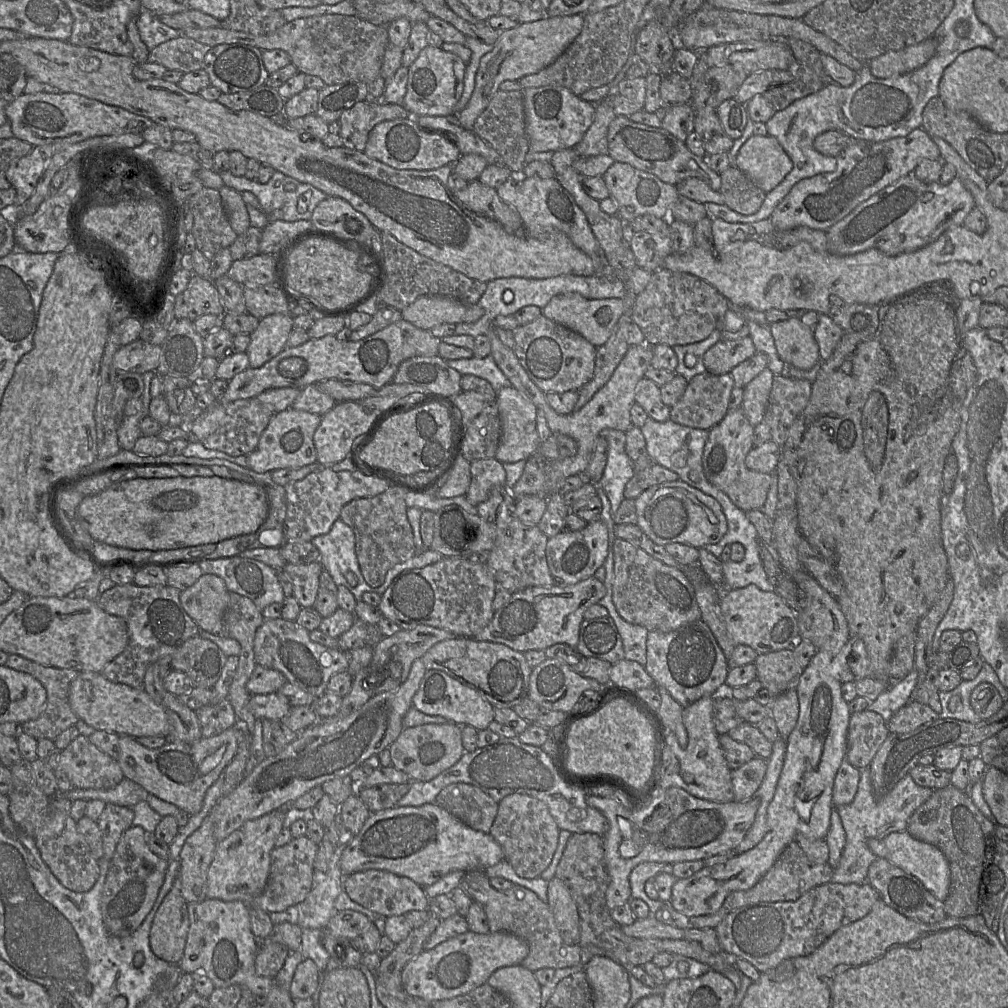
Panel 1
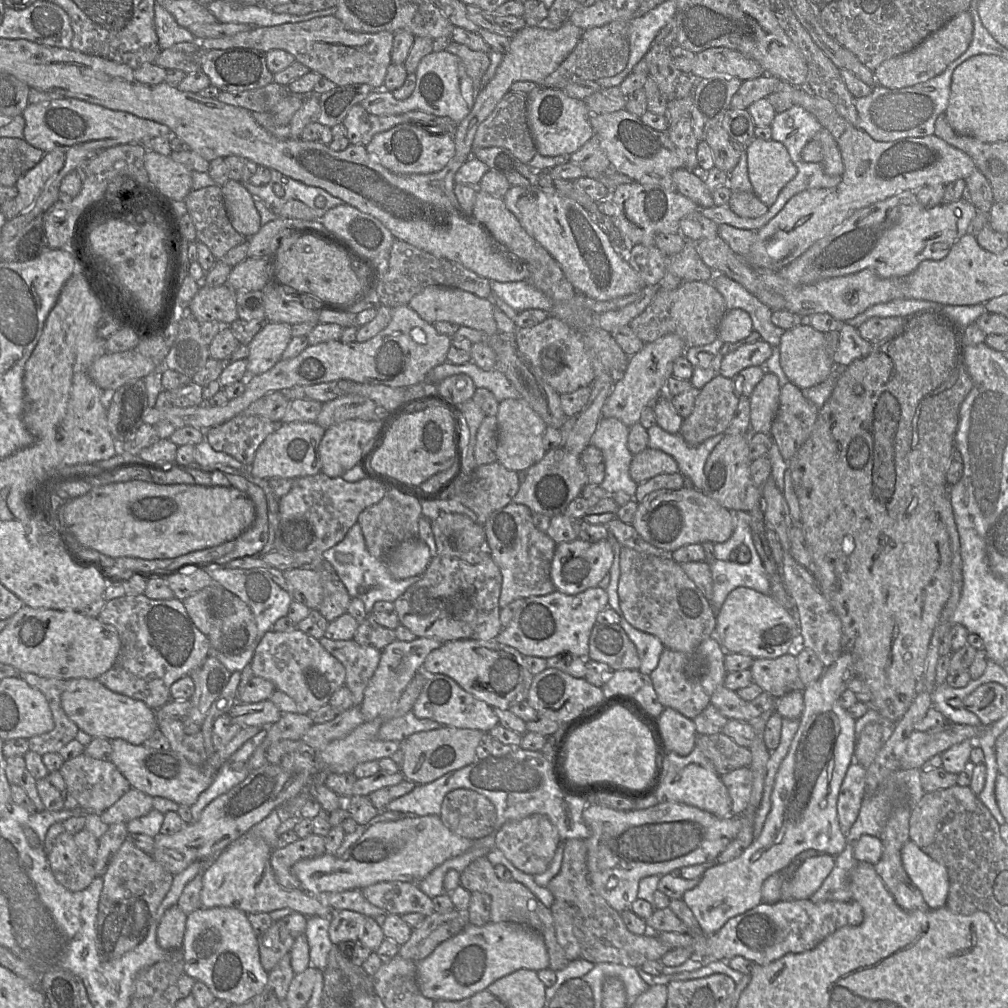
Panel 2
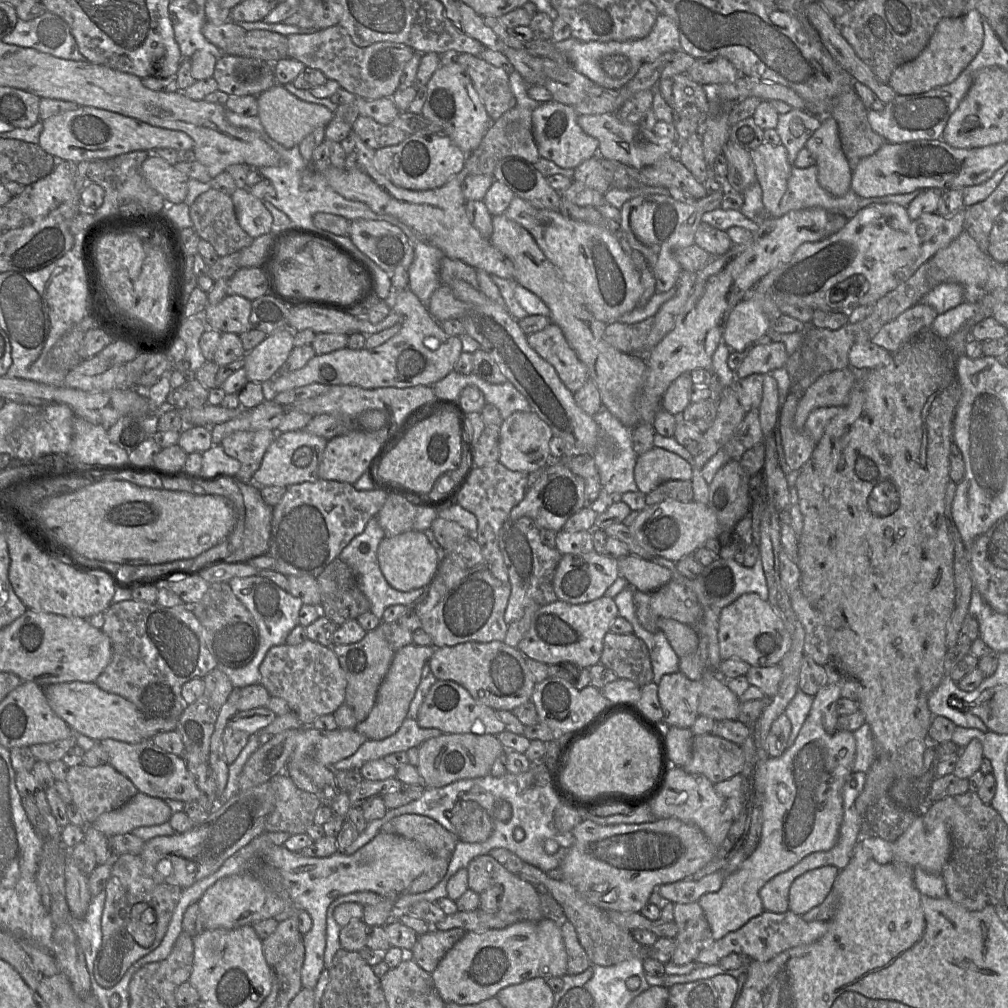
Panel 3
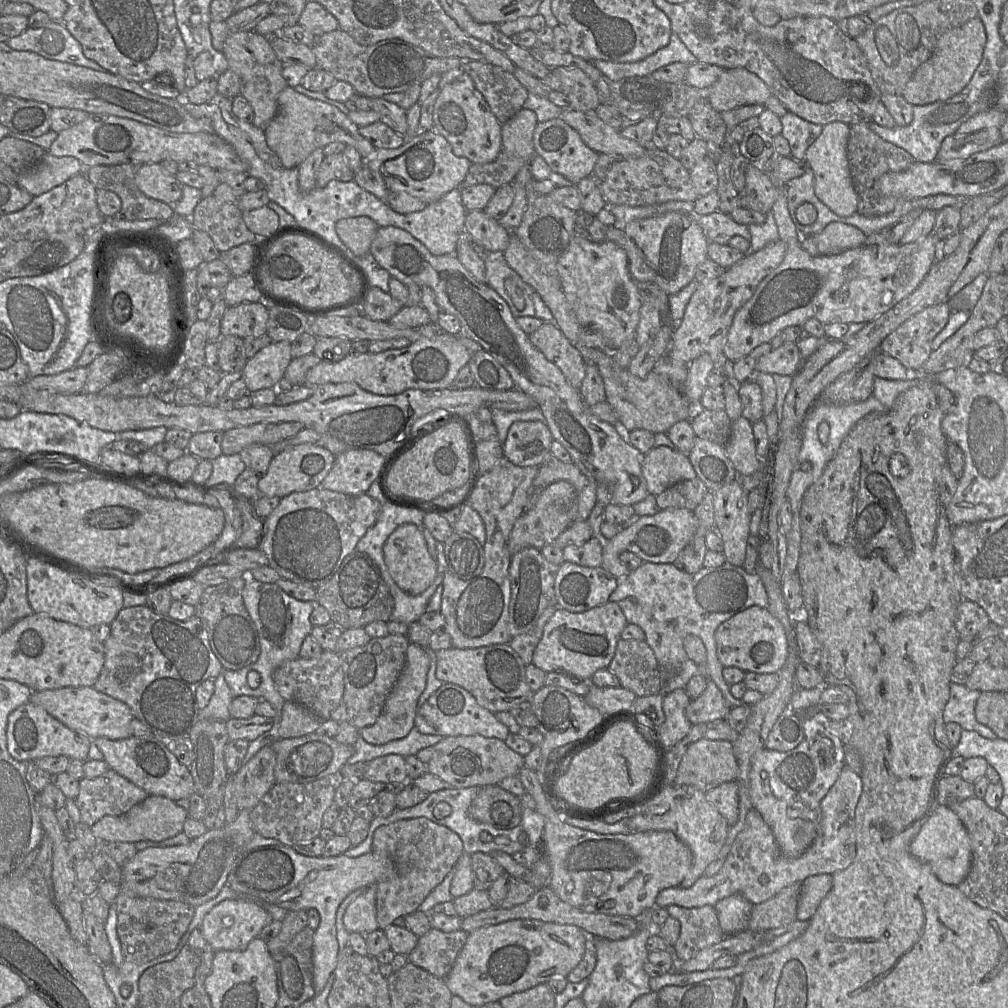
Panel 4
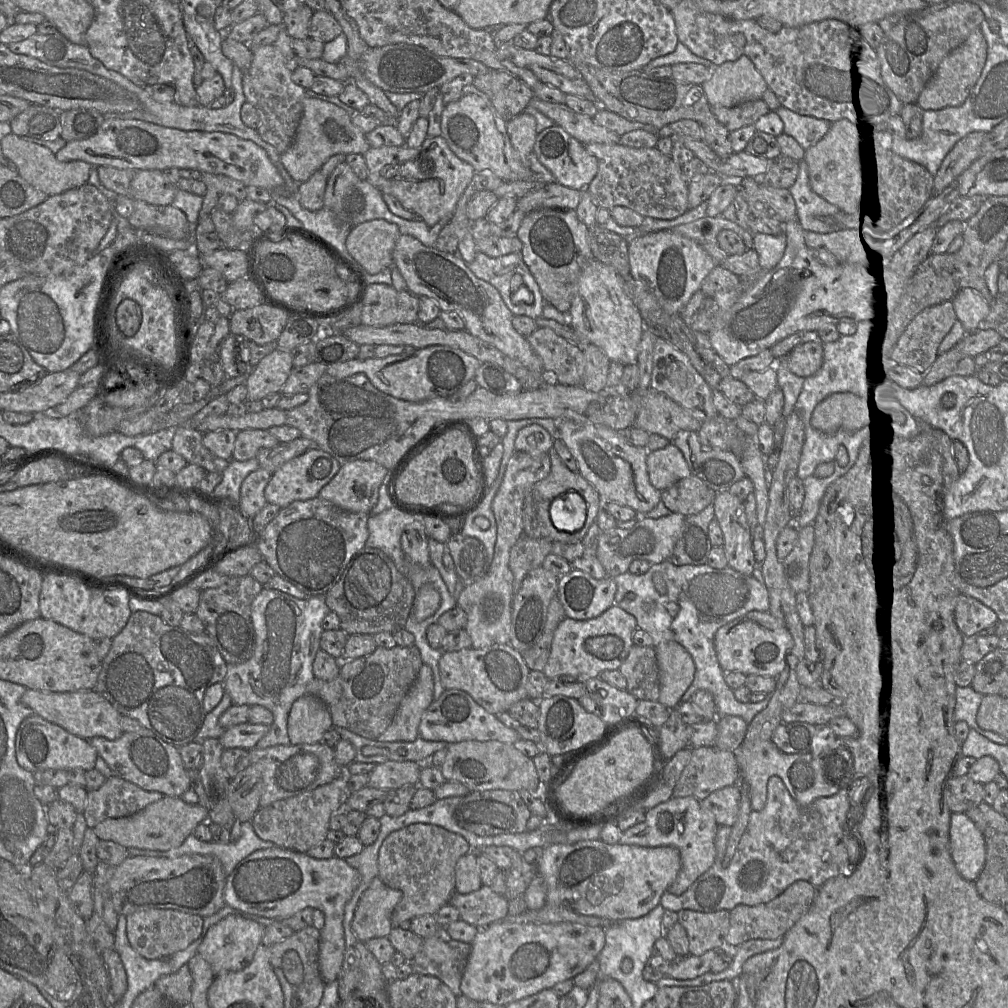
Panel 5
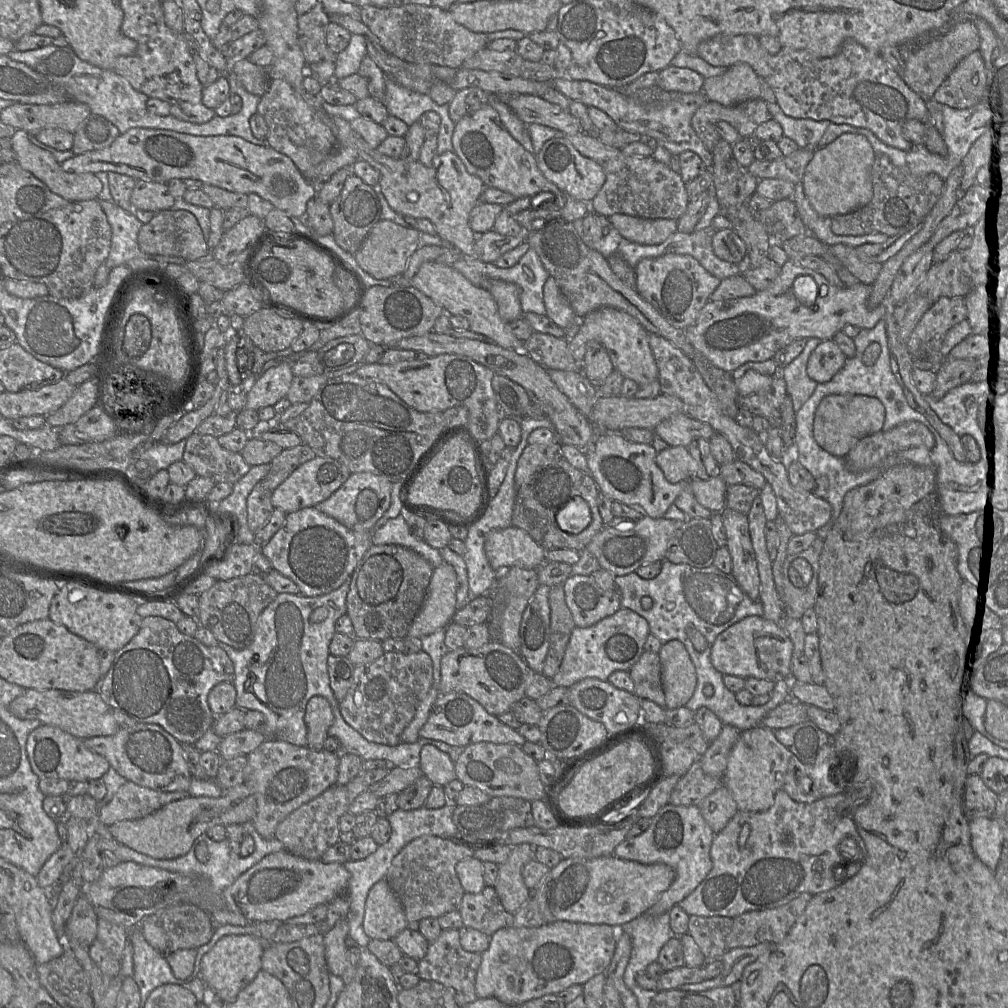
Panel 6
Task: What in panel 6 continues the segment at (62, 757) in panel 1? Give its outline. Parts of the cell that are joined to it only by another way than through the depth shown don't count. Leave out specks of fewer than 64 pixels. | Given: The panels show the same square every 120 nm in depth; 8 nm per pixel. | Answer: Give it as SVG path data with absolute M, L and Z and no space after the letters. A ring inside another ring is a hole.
M127 781L117 790L109 802L100 803L97 818L101 823L107 826L123 820L138 820L154 813L172 801L187 798L189 796L190 794L188 791L157 791L135 784L134 782Z

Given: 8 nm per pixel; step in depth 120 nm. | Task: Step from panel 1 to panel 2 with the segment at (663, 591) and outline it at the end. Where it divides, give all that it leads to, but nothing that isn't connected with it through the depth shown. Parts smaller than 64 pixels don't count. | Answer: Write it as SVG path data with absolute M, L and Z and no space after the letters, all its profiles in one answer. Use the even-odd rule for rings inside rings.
M622 546L619 552L620 577L617 587L624 618L636 629L657 637L670 650L691 652L702 641L714 636L716 612L681 565L672 558L661 558Z

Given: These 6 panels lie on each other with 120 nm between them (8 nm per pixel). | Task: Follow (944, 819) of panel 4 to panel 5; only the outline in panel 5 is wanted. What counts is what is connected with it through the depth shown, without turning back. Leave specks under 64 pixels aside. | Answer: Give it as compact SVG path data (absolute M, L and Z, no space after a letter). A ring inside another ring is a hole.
M951 814L949 843L957 871L975 882L984 868L986 845L983 834L966 814Z

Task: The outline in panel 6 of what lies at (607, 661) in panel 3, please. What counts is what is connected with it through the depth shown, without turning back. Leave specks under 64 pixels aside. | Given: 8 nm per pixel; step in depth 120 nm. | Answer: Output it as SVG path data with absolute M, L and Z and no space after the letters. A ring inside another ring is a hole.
M645 650L628 672L634 682L634 694L639 699L650 700L666 708L661 683L661 664L657 653Z

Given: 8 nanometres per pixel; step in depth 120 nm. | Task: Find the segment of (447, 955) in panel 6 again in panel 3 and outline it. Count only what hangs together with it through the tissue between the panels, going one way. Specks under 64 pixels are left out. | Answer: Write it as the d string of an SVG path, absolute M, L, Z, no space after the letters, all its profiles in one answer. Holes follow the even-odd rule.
M462 928L449 930L430 930L418 935L411 950L402 949L402 960L413 959L423 970L432 973L445 954L464 937L467 932Z

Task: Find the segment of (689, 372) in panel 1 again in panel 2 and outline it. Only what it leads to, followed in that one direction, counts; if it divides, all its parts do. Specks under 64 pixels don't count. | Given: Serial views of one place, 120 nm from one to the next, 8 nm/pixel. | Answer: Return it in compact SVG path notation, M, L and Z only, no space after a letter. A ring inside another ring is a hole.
M719 337L713 342L701 346L688 347L684 356L691 362L694 370L689 380L694 387L701 389L717 375L720 375L720 366L723 355L728 349L734 350L742 346L742 341L724 345Z

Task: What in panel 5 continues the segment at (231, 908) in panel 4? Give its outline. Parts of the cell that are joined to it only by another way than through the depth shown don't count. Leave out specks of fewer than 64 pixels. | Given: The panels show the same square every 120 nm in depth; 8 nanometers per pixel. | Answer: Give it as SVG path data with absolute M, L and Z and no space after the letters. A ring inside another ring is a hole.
M227 915L213 924L205 933L198 953L209 963L215 976L229 971L240 971L253 960L257 947L262 944L265 926L242 915Z

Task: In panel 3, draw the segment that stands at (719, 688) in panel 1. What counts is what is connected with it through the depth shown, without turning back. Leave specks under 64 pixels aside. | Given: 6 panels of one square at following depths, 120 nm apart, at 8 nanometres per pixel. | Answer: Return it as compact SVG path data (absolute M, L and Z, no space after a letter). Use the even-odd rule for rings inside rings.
M677 671L675 673L664 675L657 686L658 698L663 711L662 727L664 731L666 732L667 727L691 728L696 718L699 716L697 709L703 691L702 679L698 681L690 680L681 671Z

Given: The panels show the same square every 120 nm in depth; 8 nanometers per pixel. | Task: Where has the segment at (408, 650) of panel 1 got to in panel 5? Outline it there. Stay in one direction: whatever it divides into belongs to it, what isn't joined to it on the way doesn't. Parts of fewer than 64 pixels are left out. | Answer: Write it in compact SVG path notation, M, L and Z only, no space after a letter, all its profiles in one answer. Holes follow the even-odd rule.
M423 664L389 727L377 738L381 742L412 742L418 735L421 718L433 700L434 681L432 669Z

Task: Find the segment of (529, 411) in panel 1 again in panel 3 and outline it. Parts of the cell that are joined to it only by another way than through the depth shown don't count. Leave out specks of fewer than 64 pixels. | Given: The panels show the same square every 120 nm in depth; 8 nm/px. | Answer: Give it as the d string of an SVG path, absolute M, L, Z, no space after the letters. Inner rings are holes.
M514 412L499 426L498 461L512 471L530 473L542 470L550 462L549 441L552 436L549 426L535 413Z

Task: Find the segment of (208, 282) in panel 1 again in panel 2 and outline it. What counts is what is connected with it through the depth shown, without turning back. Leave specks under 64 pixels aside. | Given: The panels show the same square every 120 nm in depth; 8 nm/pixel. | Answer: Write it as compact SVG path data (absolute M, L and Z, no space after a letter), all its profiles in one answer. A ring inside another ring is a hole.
M201 284L188 306L188 314L199 323L217 321L226 326L239 319L235 290L225 284L208 287Z

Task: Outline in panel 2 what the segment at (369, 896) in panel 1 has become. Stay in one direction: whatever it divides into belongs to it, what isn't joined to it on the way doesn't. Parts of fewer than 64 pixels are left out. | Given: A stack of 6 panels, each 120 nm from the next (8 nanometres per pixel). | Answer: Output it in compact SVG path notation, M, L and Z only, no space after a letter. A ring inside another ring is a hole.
M401 881L378 882L361 890L363 896L387 914L402 916L407 913L433 914L432 899L412 883Z

